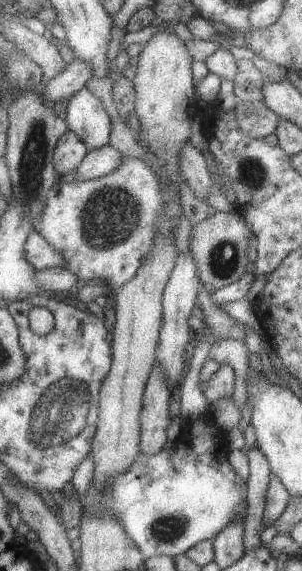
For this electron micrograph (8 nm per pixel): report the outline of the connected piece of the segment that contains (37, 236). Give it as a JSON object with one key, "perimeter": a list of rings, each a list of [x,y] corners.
{"perimeter":[[[36,229],[30,236],[30,242],[27,243],[27,253],[30,254],[27,255],[27,259],[30,259],[39,271],[67,266],[67,259],[63,255],[63,251],[59,251]]]}

